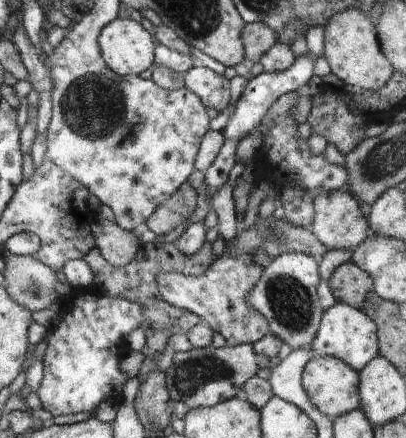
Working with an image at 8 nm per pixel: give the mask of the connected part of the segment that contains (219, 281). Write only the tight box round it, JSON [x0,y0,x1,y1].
[156,247,270,347]

